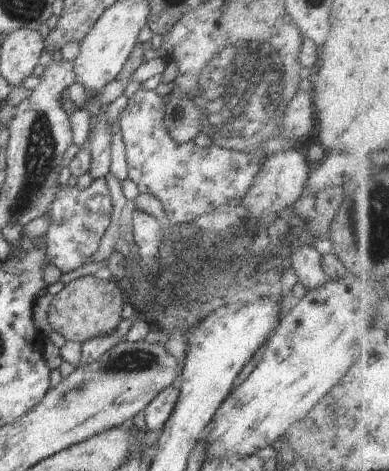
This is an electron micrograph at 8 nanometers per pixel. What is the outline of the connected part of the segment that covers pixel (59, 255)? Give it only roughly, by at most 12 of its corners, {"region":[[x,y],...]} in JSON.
{"region":[[106,180],[60,186],[43,259],[64,274],[98,250],[112,220]]}

